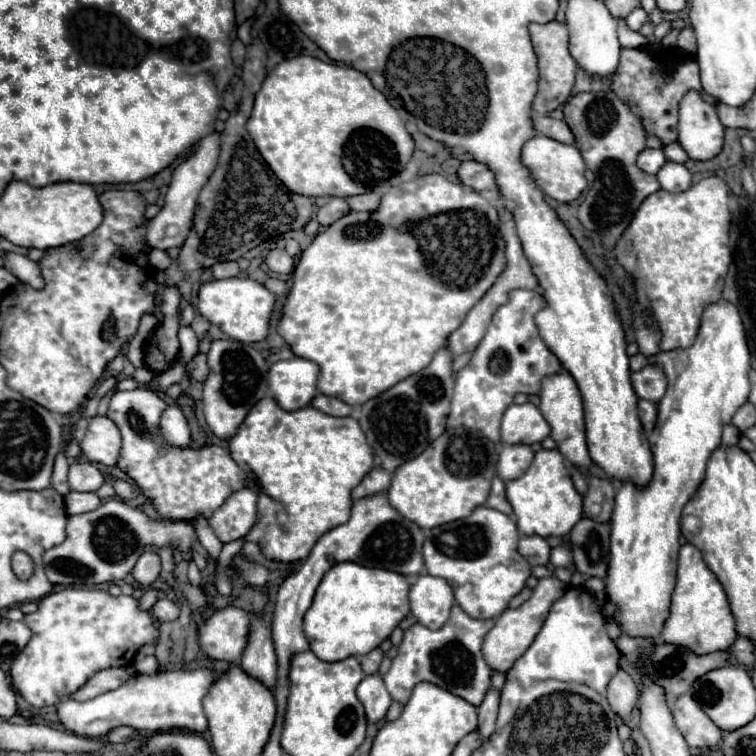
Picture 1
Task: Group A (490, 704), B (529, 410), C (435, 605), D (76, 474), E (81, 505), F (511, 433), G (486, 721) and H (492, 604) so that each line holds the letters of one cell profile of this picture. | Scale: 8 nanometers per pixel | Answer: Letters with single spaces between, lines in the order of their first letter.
A G
B F
C
D
E
H

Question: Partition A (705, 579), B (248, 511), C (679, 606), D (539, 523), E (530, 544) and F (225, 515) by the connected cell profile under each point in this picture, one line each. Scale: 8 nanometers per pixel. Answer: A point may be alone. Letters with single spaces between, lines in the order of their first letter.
A C
B F
D
E

